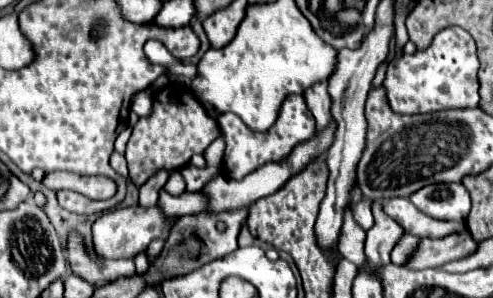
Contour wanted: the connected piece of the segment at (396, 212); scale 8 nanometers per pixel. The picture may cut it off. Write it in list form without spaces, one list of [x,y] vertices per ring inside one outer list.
[[[393,199],[383,209],[391,219],[395,219],[403,227],[405,233],[415,237],[441,239],[467,229],[461,221],[439,221],[421,213],[409,199]]]

